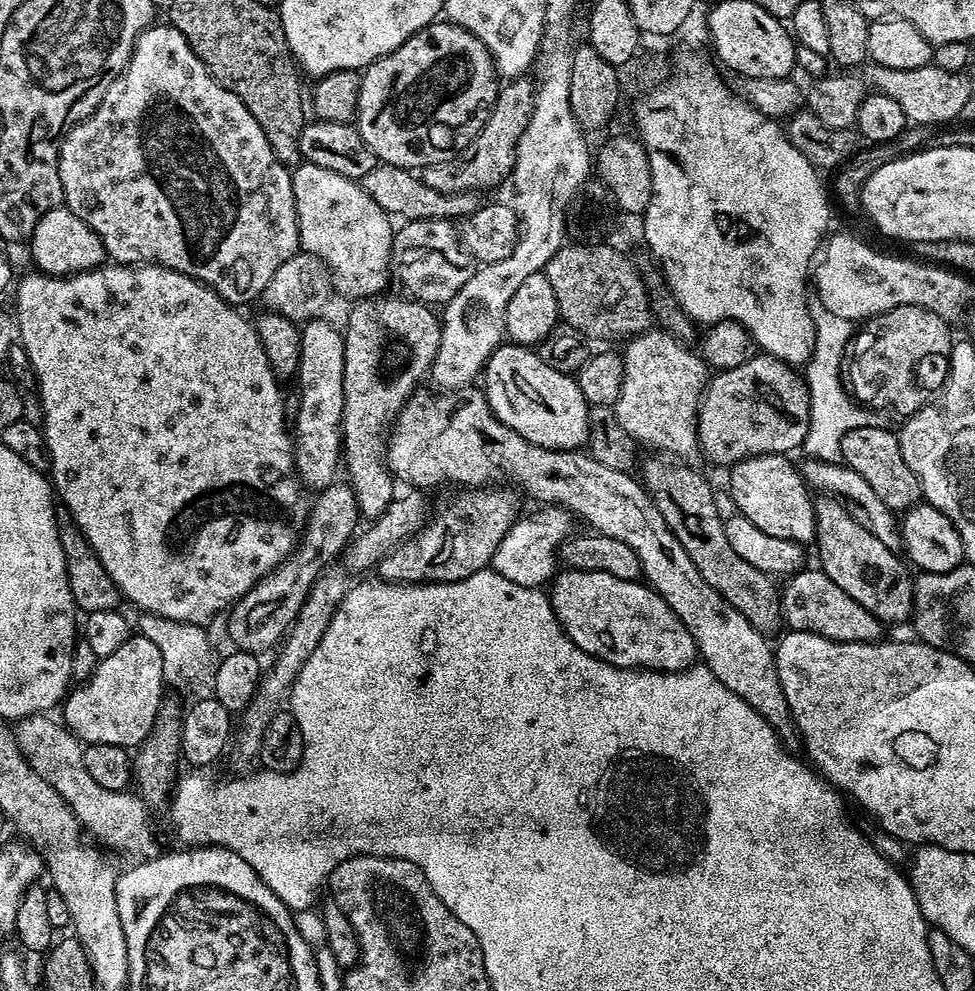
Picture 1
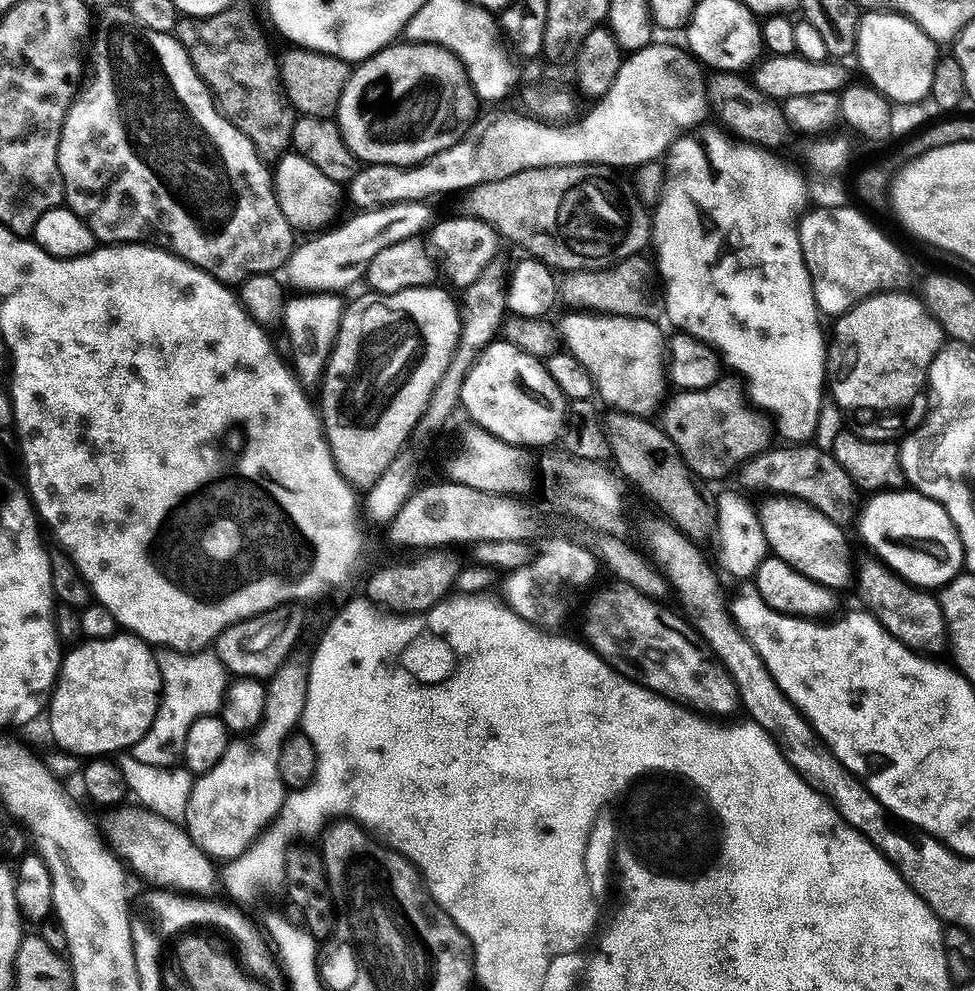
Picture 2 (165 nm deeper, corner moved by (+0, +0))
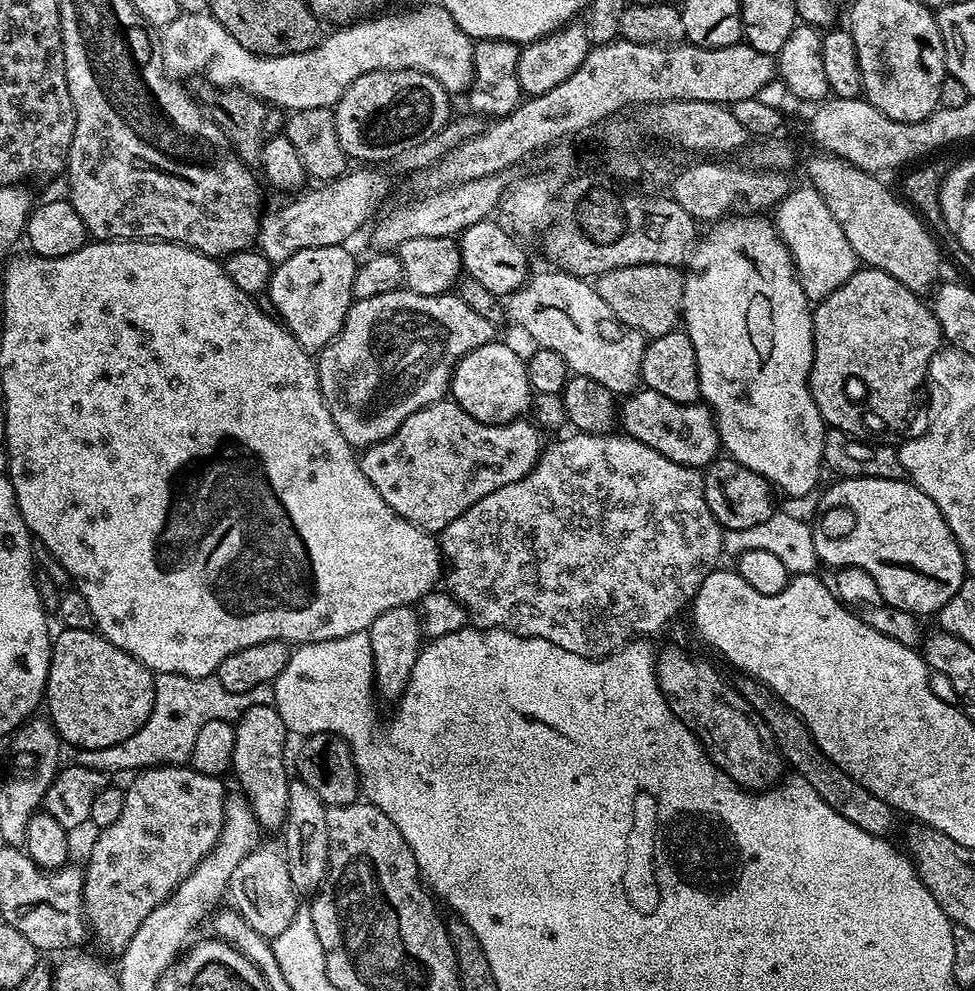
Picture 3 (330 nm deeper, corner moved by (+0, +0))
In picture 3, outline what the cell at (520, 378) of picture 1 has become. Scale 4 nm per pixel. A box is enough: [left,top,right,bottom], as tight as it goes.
[451,342,534,424]

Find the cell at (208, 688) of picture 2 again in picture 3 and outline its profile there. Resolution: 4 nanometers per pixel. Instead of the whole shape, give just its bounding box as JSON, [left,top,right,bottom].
[75,673,274,774]

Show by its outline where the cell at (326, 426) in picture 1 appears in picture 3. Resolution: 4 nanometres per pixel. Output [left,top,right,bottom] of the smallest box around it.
[266,244,358,354]

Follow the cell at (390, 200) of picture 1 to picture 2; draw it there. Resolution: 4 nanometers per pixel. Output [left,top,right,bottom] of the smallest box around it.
[463,164,653,274]

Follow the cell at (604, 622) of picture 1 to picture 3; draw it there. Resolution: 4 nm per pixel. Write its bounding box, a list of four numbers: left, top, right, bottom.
[656,647,785,790]

